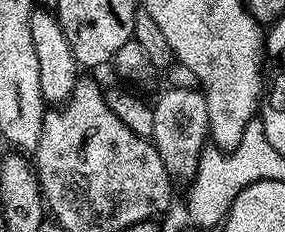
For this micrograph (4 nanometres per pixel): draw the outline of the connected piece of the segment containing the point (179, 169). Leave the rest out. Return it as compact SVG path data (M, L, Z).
M163 88L158 102L152 105L152 131L150 137L156 151L160 151L160 160L168 171L171 182L189 183L196 175L202 150L207 148L210 128L208 127L208 103L206 94L197 89Z

